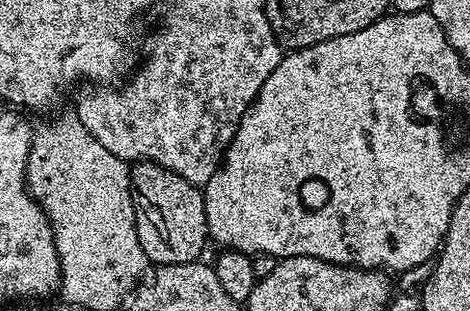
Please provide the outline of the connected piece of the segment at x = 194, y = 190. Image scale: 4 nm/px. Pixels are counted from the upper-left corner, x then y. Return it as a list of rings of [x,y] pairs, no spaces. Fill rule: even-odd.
[[[154,161],[136,162],[129,171],[129,184],[133,190],[133,206],[135,207],[139,243],[149,262],[160,267],[198,260],[202,256],[201,252],[205,249],[205,241],[207,245],[210,240],[204,192],[198,186],[187,183],[187,179],[175,175],[175,171],[167,171]]]

